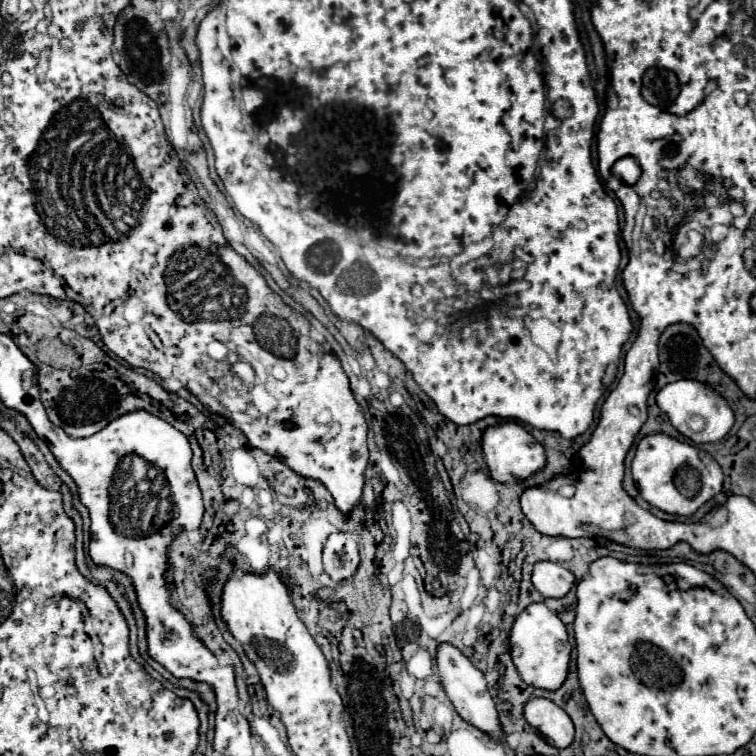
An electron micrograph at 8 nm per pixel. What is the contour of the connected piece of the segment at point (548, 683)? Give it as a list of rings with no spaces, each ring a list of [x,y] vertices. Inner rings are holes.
[[[531,603],[523,613],[515,619],[509,635],[511,659],[527,685],[541,689],[559,689],[569,671],[571,645],[561,619],[543,603]]]

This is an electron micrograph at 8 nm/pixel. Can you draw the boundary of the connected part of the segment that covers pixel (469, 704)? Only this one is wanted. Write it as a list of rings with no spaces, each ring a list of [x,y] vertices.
[[[439,643],[437,645],[437,669],[439,669],[439,679],[443,683],[443,689],[449,697],[449,701],[453,703],[453,707],[457,709],[457,713],[471,725],[475,725],[477,729],[489,733],[495,739],[501,739],[501,725],[497,719],[497,711],[495,711],[495,703],[487,691],[487,681],[483,677],[483,673],[479,669],[473,667],[473,663],[451,643]]]

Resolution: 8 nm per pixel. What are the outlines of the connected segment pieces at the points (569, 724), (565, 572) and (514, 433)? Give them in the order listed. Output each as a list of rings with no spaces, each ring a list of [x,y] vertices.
[[[529,699],[523,707],[525,721],[553,747],[567,747],[573,741],[573,721],[571,717],[549,699]]]
[[[539,561],[533,567],[531,581],[541,595],[557,599],[557,597],[565,597],[569,593],[575,577],[569,569],[565,569],[557,561],[555,563],[553,561]]]
[[[509,421],[509,423],[499,423],[499,425],[487,427],[481,437],[481,447],[483,447],[483,455],[485,455],[491,477],[501,483],[523,481],[545,465],[543,445],[537,443],[535,437],[531,433],[527,433],[527,429],[519,423]]]

